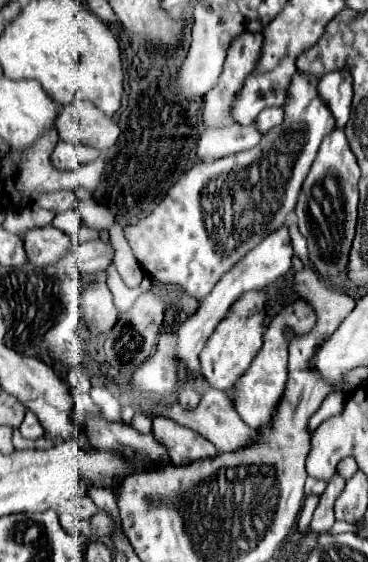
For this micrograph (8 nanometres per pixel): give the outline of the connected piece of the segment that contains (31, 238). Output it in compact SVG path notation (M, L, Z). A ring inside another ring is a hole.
M42 226L42 228L32 228L22 234L24 240L24 250L28 256L28 262L36 266L44 266L50 262L56 262L70 250L72 238L54 228L54 226Z

